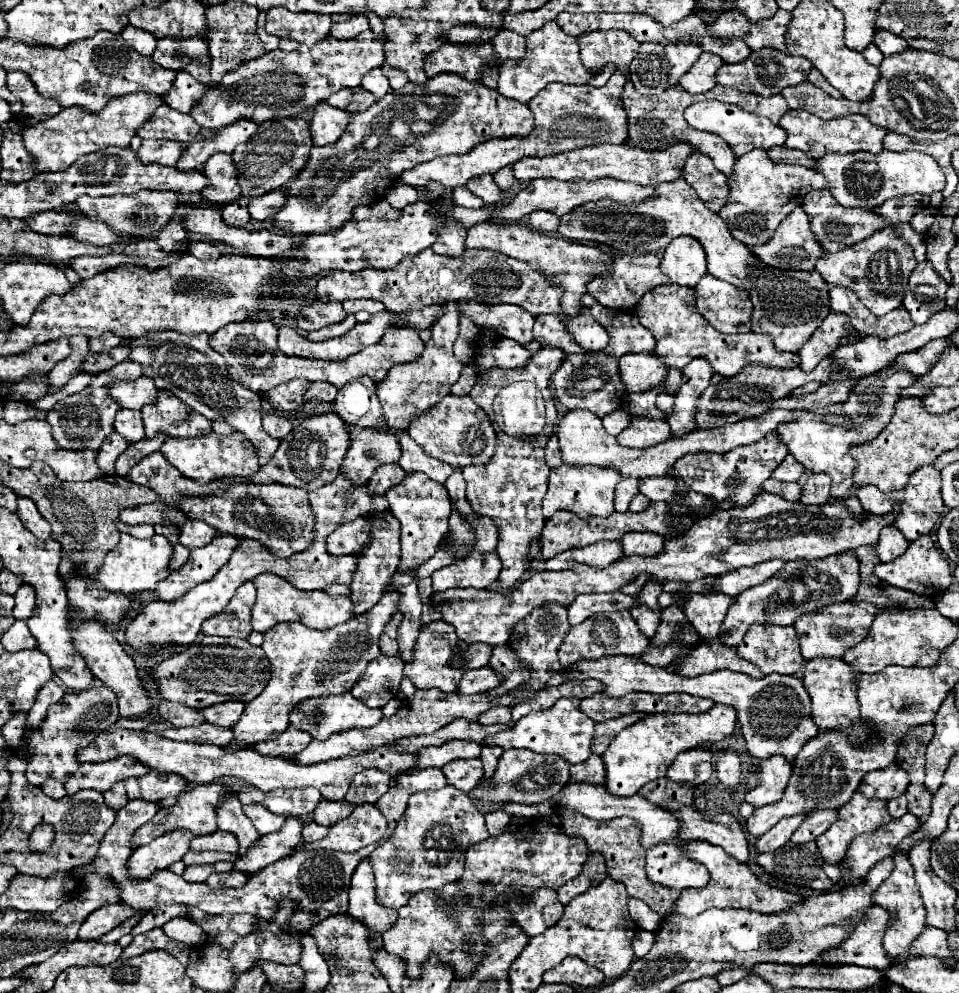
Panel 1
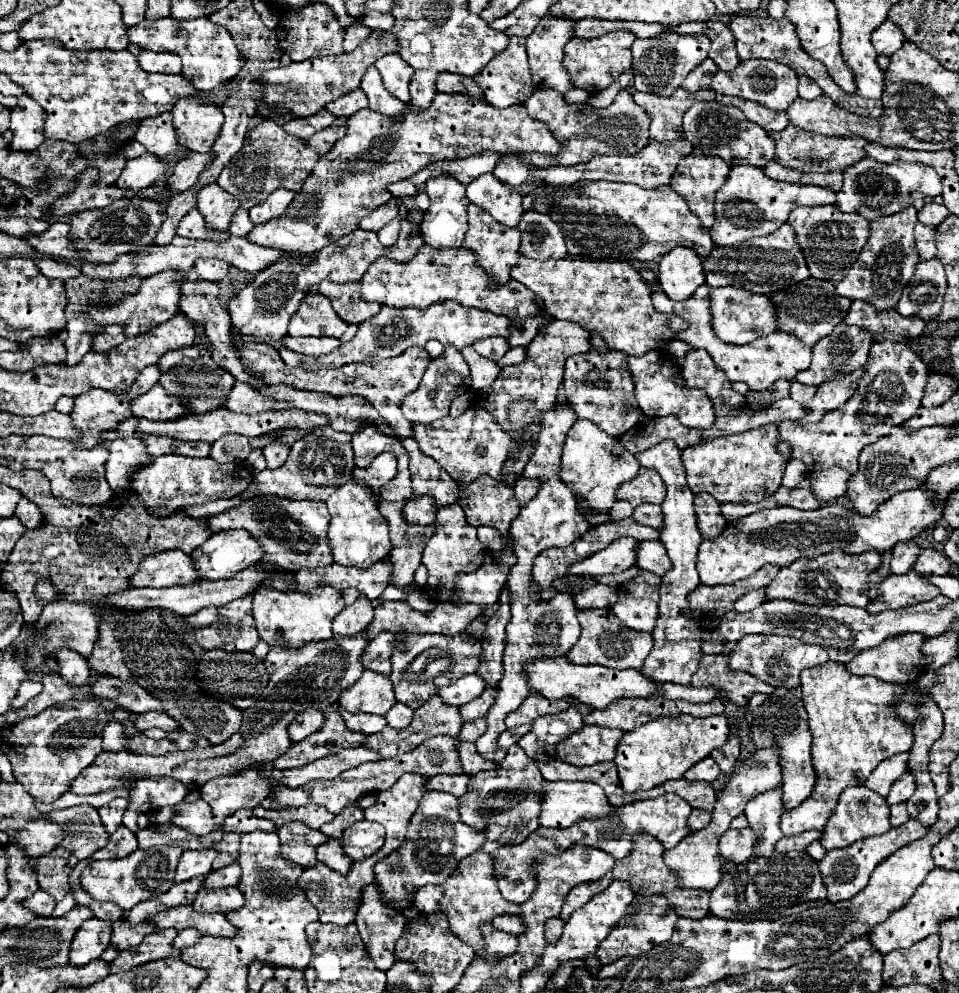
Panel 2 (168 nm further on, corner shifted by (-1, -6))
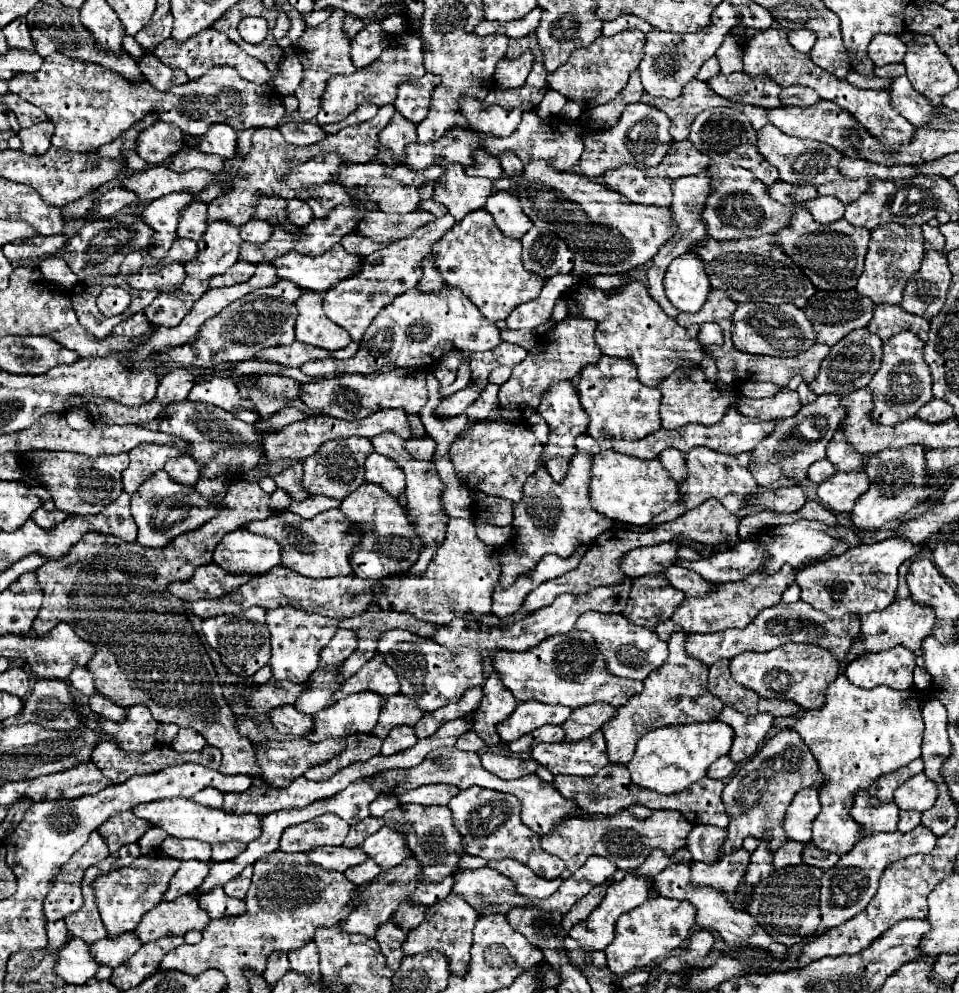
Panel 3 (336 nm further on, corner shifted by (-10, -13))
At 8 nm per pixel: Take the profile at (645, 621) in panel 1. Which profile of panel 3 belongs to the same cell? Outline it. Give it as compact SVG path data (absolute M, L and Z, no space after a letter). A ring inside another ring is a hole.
M650 574L634 580L624 618L638 626L654 628L666 622L674 610L686 600L686 596L676 590L664 574Z

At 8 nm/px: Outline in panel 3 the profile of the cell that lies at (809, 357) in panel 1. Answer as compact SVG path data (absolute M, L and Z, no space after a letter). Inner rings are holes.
M866 328L854 330L854 332L850 332L850 336L844 336L836 346L830 348L830 354L822 360L820 374L810 384L810 390L818 396L820 394L846 396L846 394L870 384L872 376L880 368L880 360L882 360L882 340L876 334L868 332Z

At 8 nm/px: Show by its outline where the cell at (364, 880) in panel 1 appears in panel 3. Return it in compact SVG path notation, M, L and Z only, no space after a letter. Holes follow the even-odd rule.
M386 922L378 928L376 932L376 940L380 944L380 952L386 956L386 964L390 970L398 970L400 962L402 962L402 942L406 938L406 932L400 930L396 924Z

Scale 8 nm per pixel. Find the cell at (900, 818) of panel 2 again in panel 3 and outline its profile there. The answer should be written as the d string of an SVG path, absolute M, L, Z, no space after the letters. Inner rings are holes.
M900 812L900 820L898 820L900 832L910 832L918 824L920 824L920 812Z

